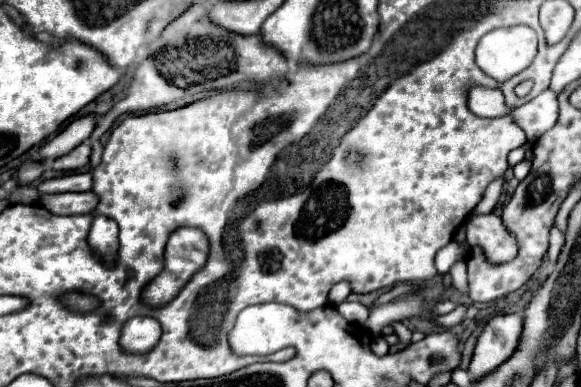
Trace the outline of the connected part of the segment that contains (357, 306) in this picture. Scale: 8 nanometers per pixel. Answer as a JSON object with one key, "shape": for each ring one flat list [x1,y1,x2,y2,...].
{"shape":[[342,302,338,306,338,310,352,324,364,324,368,320,370,312,372,312,372,308,370,306,364,306,362,302]]}

